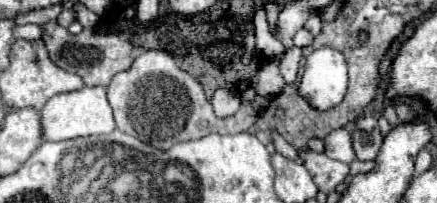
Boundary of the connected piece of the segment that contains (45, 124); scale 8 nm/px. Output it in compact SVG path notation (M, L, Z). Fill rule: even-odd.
M104 86L56 94L42 108L40 120L42 120L42 142L62 142L62 140L72 140L72 138L80 138L80 136L110 134L116 128L110 104L106 100L106 88Z

